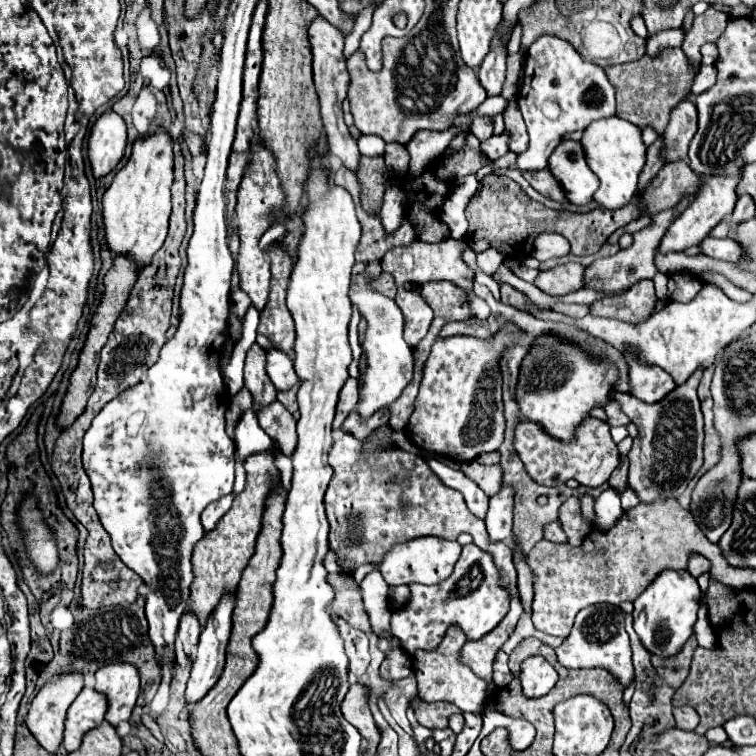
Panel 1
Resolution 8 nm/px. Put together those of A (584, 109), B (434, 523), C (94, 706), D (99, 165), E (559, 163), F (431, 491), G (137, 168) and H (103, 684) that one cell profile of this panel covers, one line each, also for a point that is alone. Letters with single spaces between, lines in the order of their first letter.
A
B F
C
D
E
G
H

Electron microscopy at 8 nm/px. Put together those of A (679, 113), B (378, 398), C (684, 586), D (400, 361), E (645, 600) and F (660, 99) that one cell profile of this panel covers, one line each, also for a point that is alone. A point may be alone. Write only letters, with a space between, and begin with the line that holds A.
A
B D
C E
F

